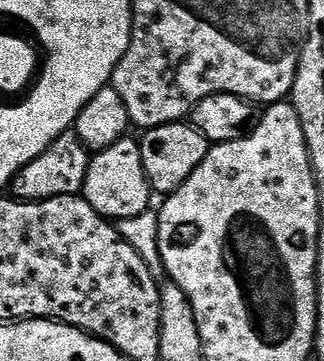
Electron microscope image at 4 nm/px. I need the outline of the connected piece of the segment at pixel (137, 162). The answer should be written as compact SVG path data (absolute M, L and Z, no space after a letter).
M125 138L106 146L106 150L95 153L88 161L86 182L82 193L86 202L96 212L97 217L108 222L138 218L138 214L149 211L152 200L152 188L148 185L149 169L142 162L140 141Z

